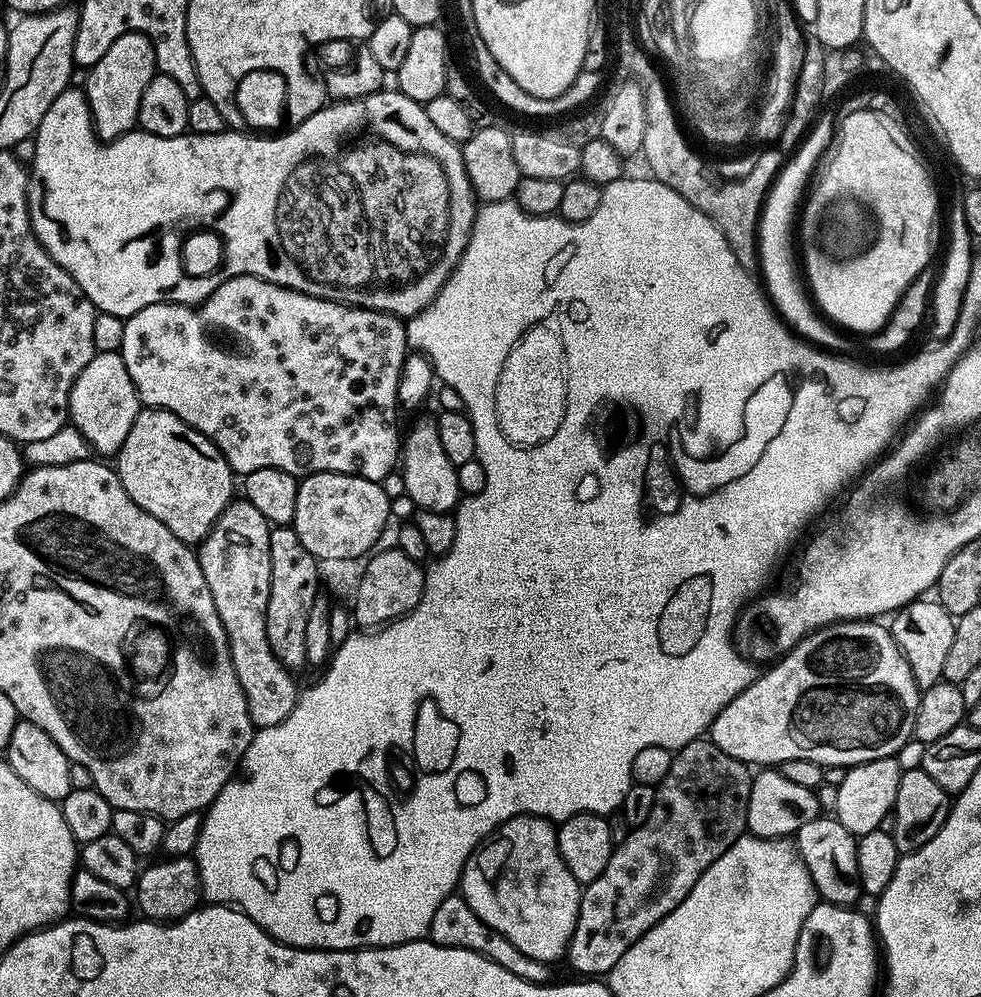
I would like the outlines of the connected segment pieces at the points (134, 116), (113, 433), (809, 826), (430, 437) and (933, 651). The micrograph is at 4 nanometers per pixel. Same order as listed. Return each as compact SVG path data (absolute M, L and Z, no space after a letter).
M127 32L114 38L114 42L110 42L110 50L106 50L106 54L87 69L88 81L82 84L82 91L88 100L92 127L101 141L114 141L137 127L142 90L146 90L146 86L150 86L150 78L157 75L156 45L143 32Z
M97 352L77 374L68 395L68 418L71 427L77 428L82 438L86 438L93 453L101 457L108 456L104 458L115 457L119 452L141 407L140 395L136 393L134 382L126 370L126 362L119 352Z
M821 814L796 831L796 852L814 882L817 897L823 903L852 906L857 903L855 900L861 899L862 896L858 878L857 837L853 836L850 830L846 830L840 820L828 816Z
M435 419L416 420L412 429L403 433L398 474L404 479L404 496L412 499L416 508L451 513L462 499L456 469L442 450Z
M921 598L912 600L905 608L896 609L891 617L890 631L894 642L906 658L910 666L910 674L914 674L914 682L921 690L941 683L944 680L942 666L950 646L954 643L956 621L953 616L940 605L939 599Z

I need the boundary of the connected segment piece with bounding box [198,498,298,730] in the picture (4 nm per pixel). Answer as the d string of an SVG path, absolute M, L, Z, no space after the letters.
M243 498L233 499L225 506L214 526L198 545L202 566L202 578L210 586L210 598L214 598L214 610L222 618L226 638L230 646L230 658L234 662L234 674L242 682L246 702L250 710L253 729L278 726L294 710L298 699L298 687L293 673L270 650L270 638L266 638L266 602L270 598L270 534L268 520L254 510Z

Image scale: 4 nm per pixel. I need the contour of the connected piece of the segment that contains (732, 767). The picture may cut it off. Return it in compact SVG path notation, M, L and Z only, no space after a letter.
M711 739L692 740L673 755L670 774L656 789L656 805L650 818L640 828L632 828L621 844L615 845L606 870L594 878L580 893L580 909L576 929L568 943L566 961L584 978L600 978L670 910L677 908L690 894L694 882L745 831L748 822L748 803L753 773L749 765L726 754Z

